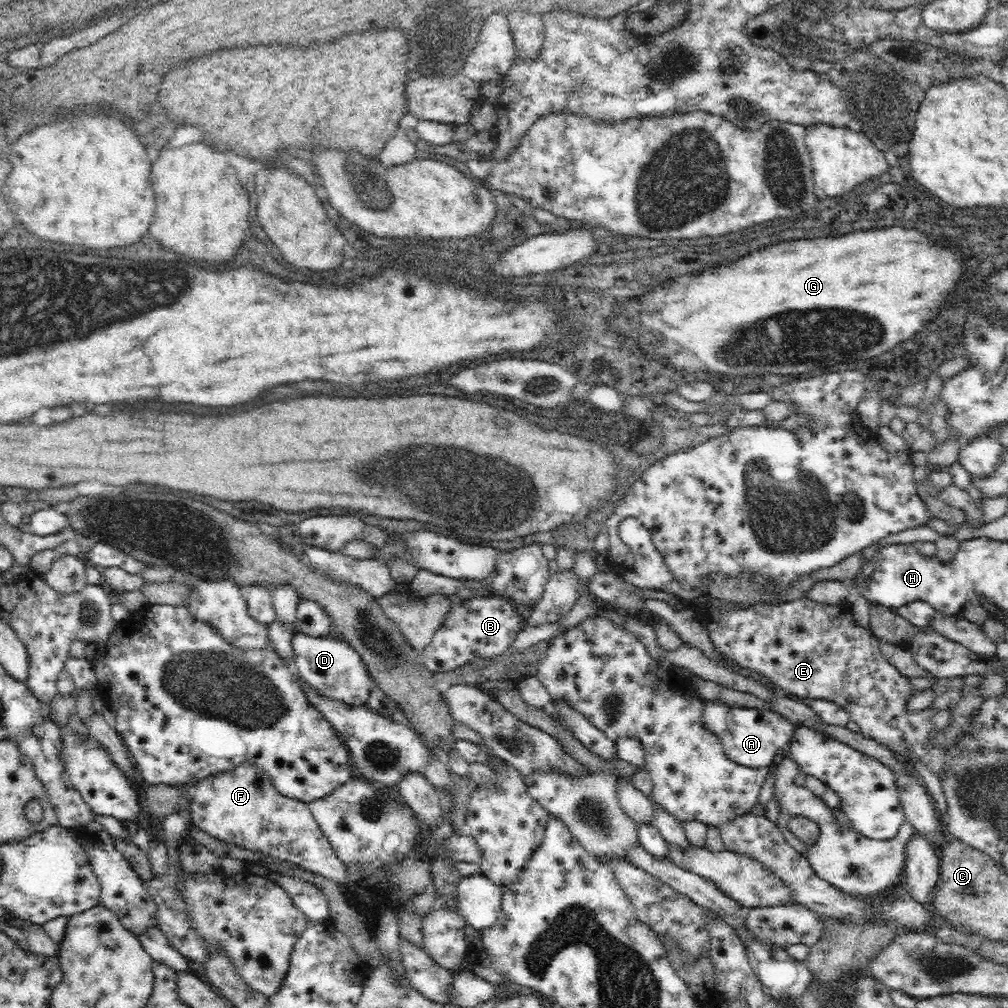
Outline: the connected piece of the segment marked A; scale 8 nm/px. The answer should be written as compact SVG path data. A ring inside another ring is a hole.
M703 701L702 722L704 726L711 730L722 743L725 755L732 761L742 766L750 766L752 768L768 767L774 762L774 756L780 748L784 748L788 742L791 742L795 733L796 724L790 722L783 714L773 711L771 708L750 708L730 706L718 701Z

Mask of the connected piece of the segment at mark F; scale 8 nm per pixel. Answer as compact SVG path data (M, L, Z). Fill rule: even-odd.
M242 763L233 771L202 779L192 789L191 800L191 823L210 837L300 865L338 884L348 882L346 866L322 833L308 803L278 793L258 765Z

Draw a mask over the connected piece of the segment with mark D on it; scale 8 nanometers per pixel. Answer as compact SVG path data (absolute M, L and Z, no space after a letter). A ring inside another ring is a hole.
M298 631L292 641L293 659L299 676L312 685L314 692L326 697L326 699L344 702L350 706L365 706L370 694L371 676L368 674L366 664L360 654L346 639L335 633L322 638L313 638Z

